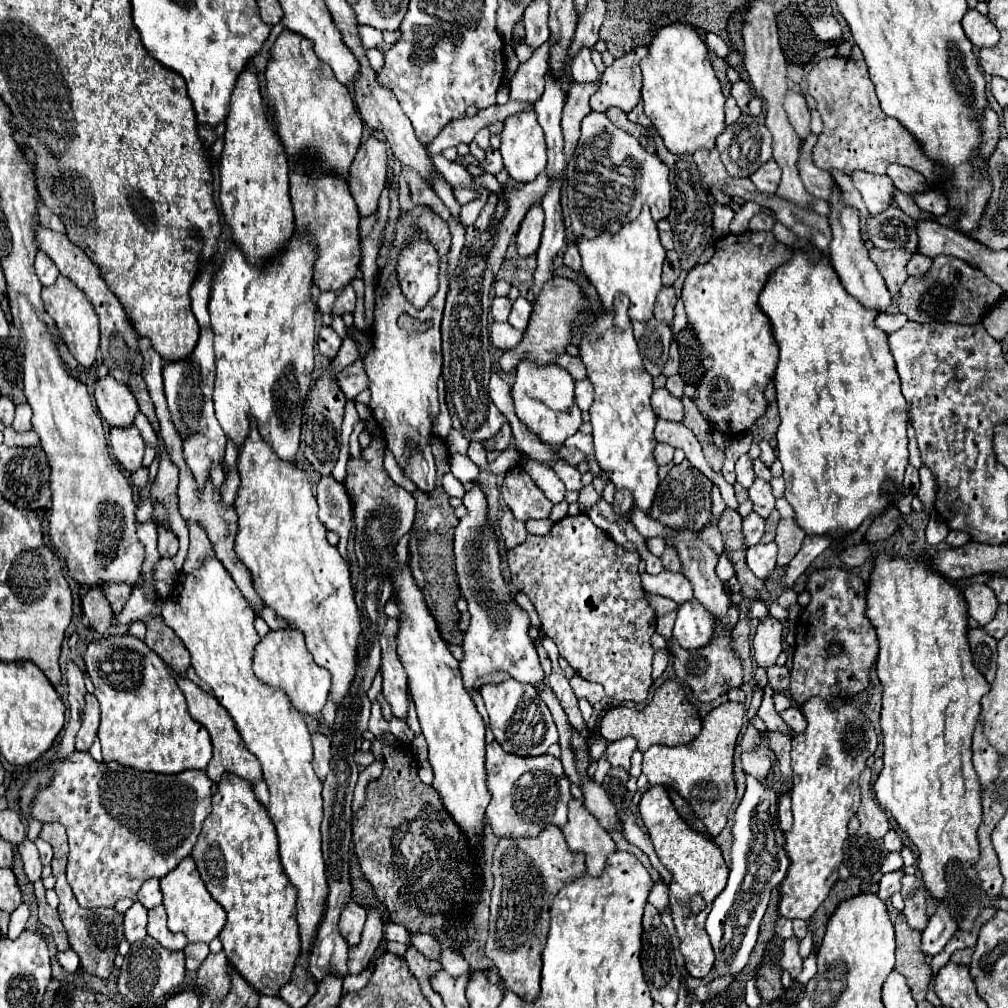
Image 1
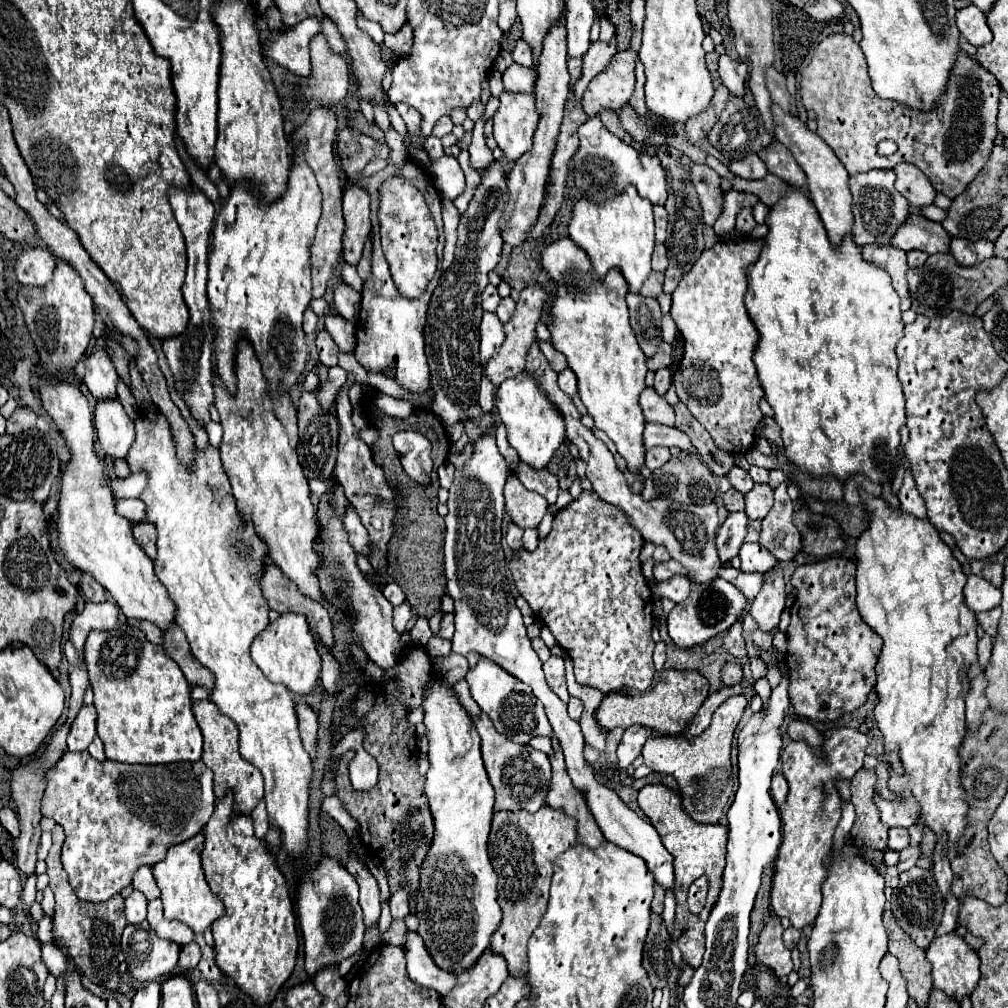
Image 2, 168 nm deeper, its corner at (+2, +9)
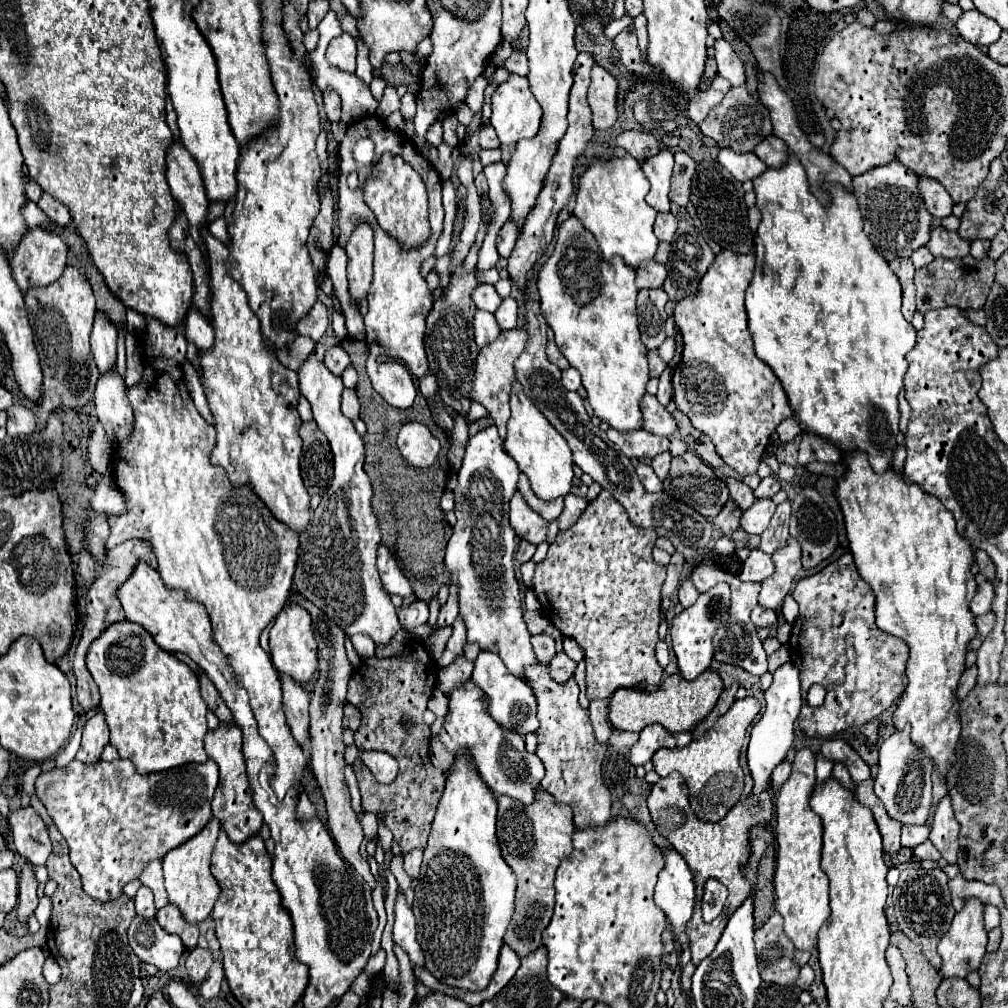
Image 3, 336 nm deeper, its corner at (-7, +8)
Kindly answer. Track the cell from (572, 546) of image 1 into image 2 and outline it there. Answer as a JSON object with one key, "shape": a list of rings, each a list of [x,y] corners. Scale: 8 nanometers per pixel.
{"shape":[[[582,491],[578,499],[554,515],[552,531],[540,539],[534,551],[526,551],[522,547],[510,561],[516,589],[574,661],[576,681],[596,687],[604,691],[604,695],[616,691],[646,691],[656,673],[652,665],[652,651],[656,643],[650,637],[654,607],[648,607],[652,605],[652,591],[638,561],[642,545],[644,539],[640,531],[628,523],[624,511],[604,503],[596,493]]]}

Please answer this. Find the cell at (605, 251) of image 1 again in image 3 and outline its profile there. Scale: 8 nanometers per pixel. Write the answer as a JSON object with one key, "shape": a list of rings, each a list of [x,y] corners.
{"shape":[[[629,154],[611,158],[593,158],[587,170],[579,176],[577,204],[573,214],[583,226],[597,238],[597,244],[605,260],[621,256],[625,264],[637,268],[641,262],[653,260],[657,250],[657,238],[653,234],[653,222],[657,212],[645,202],[649,192],[649,180],[645,178],[637,160]]]}

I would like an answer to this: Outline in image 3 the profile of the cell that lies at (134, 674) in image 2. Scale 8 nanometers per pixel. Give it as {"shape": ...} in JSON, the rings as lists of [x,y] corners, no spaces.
{"shape":[[[129,620],[111,624],[87,652],[87,668],[101,694],[101,710],[111,730],[111,744],[117,748],[121,758],[129,758],[137,772],[151,774],[183,766],[189,762],[205,762],[207,754],[203,738],[207,734],[207,704],[199,694],[199,676],[173,654],[161,650],[151,634]]]}

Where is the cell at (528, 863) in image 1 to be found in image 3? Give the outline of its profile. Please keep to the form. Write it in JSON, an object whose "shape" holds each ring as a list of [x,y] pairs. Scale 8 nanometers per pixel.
{"shape":[[[541,788],[537,790],[533,804],[521,804],[519,800],[513,800],[509,796],[499,796],[497,804],[497,838],[505,862],[513,868],[513,874],[517,876],[515,912],[505,932],[505,944],[509,944],[523,958],[539,948],[541,934],[553,916],[555,870],[561,864],[561,856],[569,856],[573,852],[573,812],[567,804],[555,804],[553,796],[549,796]]]}

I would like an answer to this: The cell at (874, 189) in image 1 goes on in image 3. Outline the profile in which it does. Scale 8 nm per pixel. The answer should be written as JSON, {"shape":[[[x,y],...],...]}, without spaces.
{"shape":[[[898,160],[871,168],[871,172],[853,178],[851,192],[859,200],[859,208],[865,220],[865,234],[887,262],[895,258],[909,258],[917,248],[929,242],[933,216],[929,216],[921,200],[917,180],[919,176],[899,164]]]}

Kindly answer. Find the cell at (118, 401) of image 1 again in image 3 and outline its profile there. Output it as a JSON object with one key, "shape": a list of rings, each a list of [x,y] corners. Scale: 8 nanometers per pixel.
{"shape":[[[97,312],[93,332],[91,332],[91,354],[99,366],[99,372],[107,372],[113,368],[117,358],[117,328],[103,312]]]}

